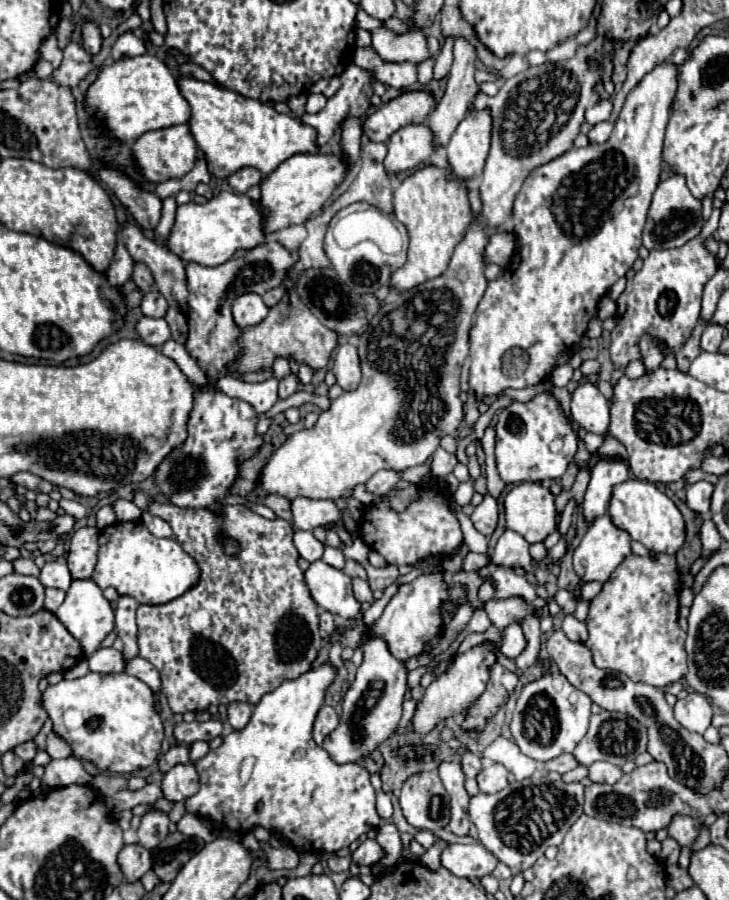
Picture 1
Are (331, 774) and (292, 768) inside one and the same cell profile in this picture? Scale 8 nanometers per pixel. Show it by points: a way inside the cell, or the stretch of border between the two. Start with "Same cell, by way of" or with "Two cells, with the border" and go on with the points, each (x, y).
Same cell, by way of (311, 771)

